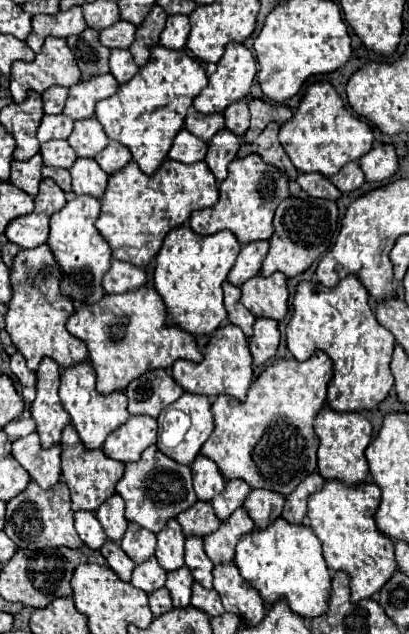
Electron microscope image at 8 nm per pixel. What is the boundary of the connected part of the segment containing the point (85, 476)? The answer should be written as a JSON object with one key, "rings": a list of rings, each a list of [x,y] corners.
{"rings":[[[65,425],[63,433],[61,433],[61,449],[63,449],[63,453],[61,453],[63,477],[65,477],[67,487],[71,489],[73,511],[79,511],[79,509],[95,511],[97,505],[101,505],[101,501],[105,501],[107,497],[111,497],[115,493],[115,483],[121,479],[125,465],[121,461],[107,457],[103,449],[85,449],[85,445],[81,445],[81,439],[77,437],[77,431],[73,429],[73,425]]]}

